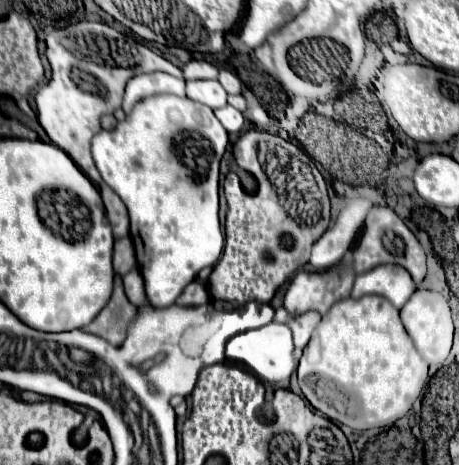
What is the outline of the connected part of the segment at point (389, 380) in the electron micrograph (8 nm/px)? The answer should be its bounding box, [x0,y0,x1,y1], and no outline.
[299,295,427,429]

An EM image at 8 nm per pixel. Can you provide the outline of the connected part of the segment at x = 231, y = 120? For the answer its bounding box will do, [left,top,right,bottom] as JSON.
[215,105,243,133]

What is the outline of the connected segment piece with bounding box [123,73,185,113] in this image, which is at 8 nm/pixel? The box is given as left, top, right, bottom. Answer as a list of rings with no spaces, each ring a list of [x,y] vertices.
[[[149,73],[149,75],[137,75],[127,83],[125,99],[123,99],[123,111],[131,113],[133,105],[145,97],[157,95],[157,93],[175,93],[179,97],[185,95],[185,81],[177,79],[167,73]]]

